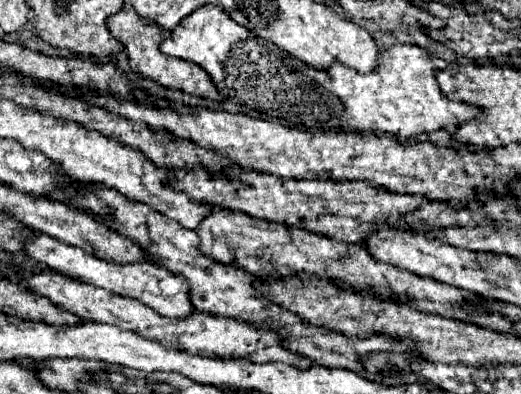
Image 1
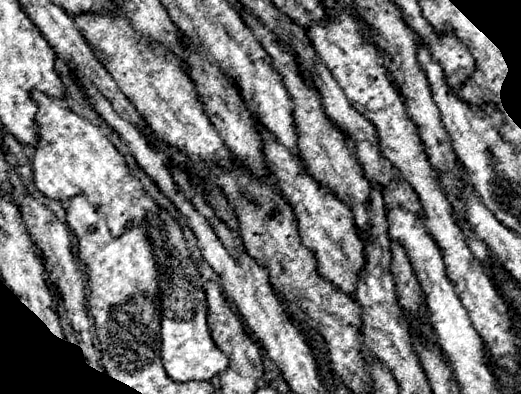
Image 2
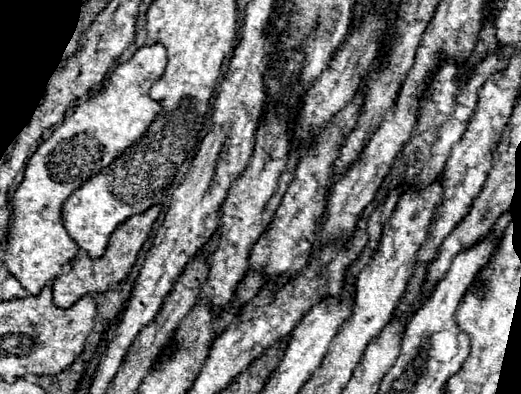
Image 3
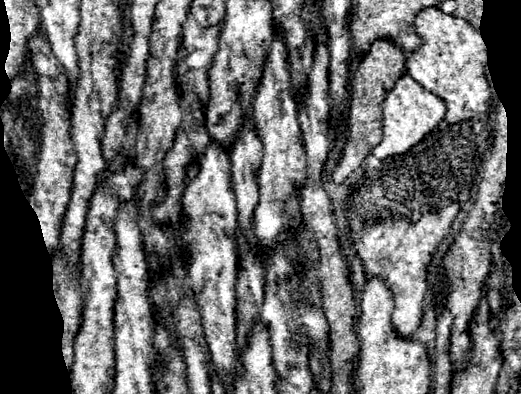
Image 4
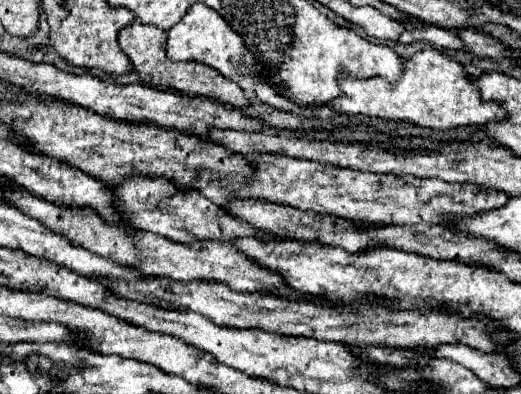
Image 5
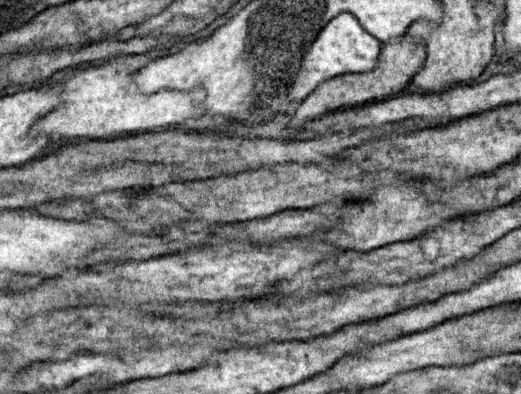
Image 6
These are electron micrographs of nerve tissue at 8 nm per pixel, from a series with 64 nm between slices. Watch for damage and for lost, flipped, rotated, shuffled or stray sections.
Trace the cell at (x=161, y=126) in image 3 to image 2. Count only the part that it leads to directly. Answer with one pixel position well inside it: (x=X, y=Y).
(x=73, y=156)

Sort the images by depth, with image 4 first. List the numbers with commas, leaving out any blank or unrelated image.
4, 6, 5, 2, 3, 1

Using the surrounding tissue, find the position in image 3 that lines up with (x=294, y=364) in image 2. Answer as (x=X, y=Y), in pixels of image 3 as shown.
(x=136, y=313)

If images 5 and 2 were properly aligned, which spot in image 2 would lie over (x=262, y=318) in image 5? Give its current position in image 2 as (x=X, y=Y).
(x=344, y=109)

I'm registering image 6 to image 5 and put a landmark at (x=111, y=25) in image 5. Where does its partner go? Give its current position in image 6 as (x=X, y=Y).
(x=434, y=35)

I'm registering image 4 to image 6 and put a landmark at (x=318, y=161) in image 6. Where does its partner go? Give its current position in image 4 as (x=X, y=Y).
(x=301, y=157)

